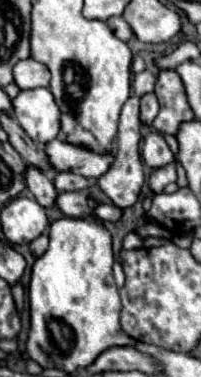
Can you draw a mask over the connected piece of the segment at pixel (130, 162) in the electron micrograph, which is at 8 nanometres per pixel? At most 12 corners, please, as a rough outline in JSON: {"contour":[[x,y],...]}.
{"contour":[[139,97],[119,119],[113,167],[99,177],[103,193],[121,209],[143,187],[139,161]]}

